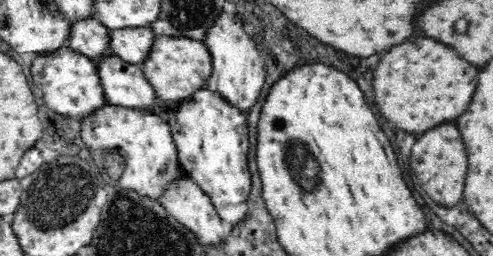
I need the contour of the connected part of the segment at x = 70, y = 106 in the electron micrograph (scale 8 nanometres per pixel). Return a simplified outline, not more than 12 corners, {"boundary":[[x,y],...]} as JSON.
{"boundary":[[34,53],[46,105],[78,120],[106,103],[91,57]]}

